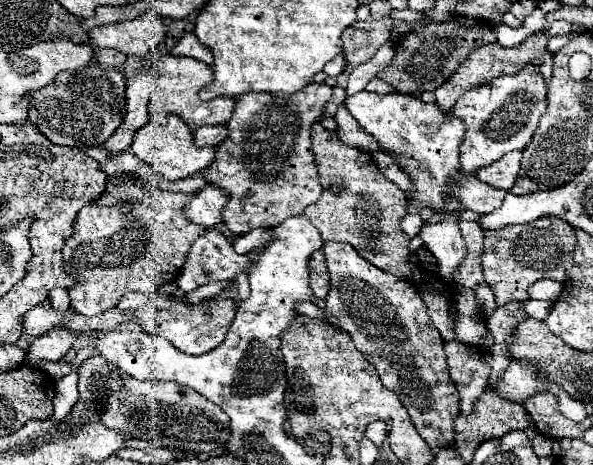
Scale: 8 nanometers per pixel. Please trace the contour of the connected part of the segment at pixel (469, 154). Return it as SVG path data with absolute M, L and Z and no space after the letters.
M527 66L521 74L515 76L499 76L493 82L469 90L457 100L457 106L449 112L451 116L463 118L467 122L465 138L461 142L461 166L465 172L475 174L477 168L487 166L489 162L497 162L507 152L523 150L537 130L541 116L547 110L547 84L537 68Z

